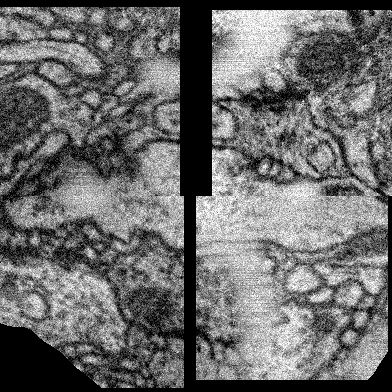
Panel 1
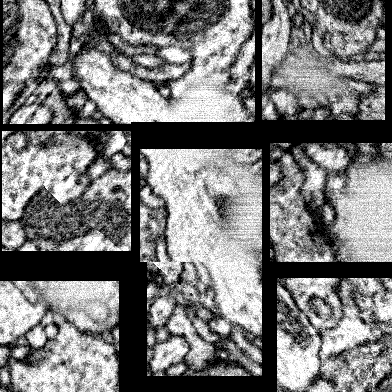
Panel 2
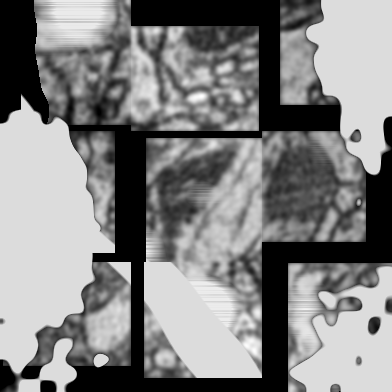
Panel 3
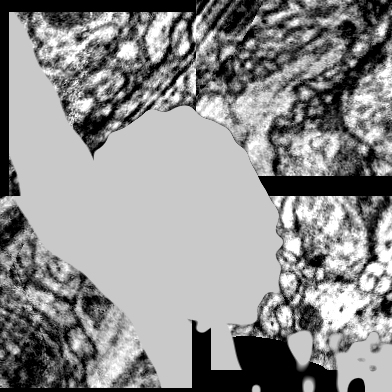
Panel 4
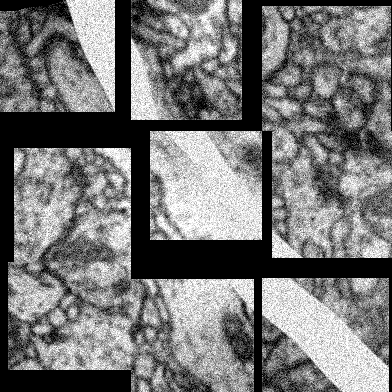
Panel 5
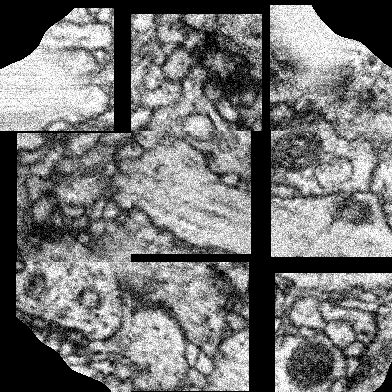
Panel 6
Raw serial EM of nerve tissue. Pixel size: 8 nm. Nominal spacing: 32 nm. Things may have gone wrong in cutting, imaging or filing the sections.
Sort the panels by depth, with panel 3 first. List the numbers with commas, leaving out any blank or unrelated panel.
3, 2, 5, 1, 4, 6

